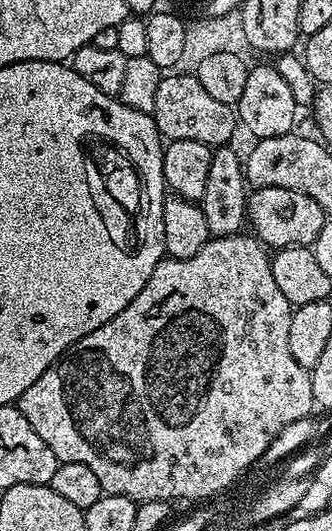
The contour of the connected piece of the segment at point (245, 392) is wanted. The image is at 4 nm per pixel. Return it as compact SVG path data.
M246 232L228 235L227 238L211 237L210 241L204 244L204 248L196 252L194 258L183 260L163 257L162 261L156 264L152 276L148 276L148 284L144 284L144 288L136 292L136 300L132 300L132 304L128 304L124 312L116 312L116 316L112 316L108 324L100 324L96 332L88 332L88 336L81 338L73 353L53 362L44 372L44 376L40 376L36 384L32 384L22 393L16 405L24 420L28 420L28 424L32 424L34 431L39 434L40 440L44 440L48 448L52 448L52 456L56 456L59 463L88 464L88 468L96 472L96 480L100 480L103 494L128 496L136 503L152 500L173 503L174 498L210 500L227 490L262 458L261 454L289 426L304 421L316 410L310 371L296 364L296 359L288 348L288 324L292 307L288 300L284 300L272 276L270 260L267 247L263 246L257 237Z

